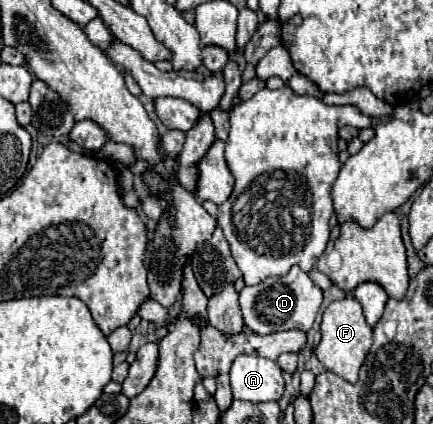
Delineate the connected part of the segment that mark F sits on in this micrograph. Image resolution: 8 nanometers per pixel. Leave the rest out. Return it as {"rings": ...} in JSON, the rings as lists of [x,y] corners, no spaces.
{"rings":[[[347,295],[345,299],[337,299],[329,303],[329,307],[323,311],[321,341],[315,349],[315,355],[327,371],[333,371],[335,375],[353,383],[357,381],[357,371],[371,349],[371,333],[373,333],[373,327],[365,321],[361,303],[353,295]]]}

